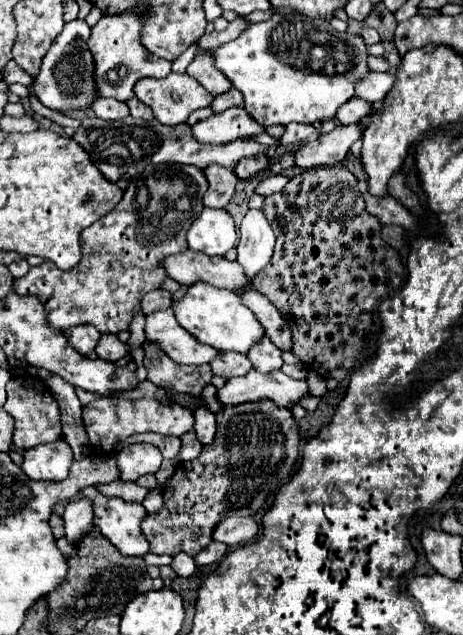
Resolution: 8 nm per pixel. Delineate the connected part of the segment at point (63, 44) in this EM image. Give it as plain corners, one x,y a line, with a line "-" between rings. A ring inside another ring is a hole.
74,19
64,25
60,37
52,43
52,49
42,59
40,73
34,77
32,89
34,95
54,111
80,111
92,105
94,99
98,99
96,93
96,77
94,77
94,57
88,49
88,37
90,27
82,19

